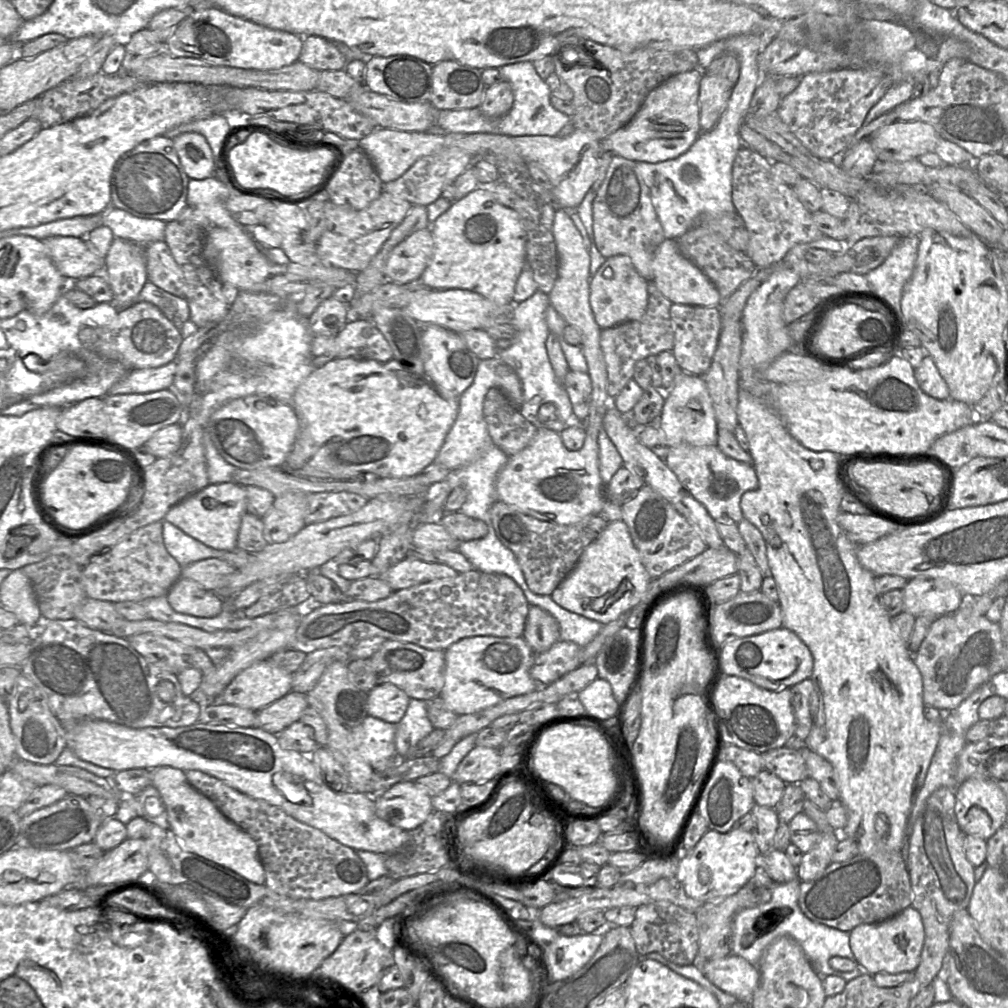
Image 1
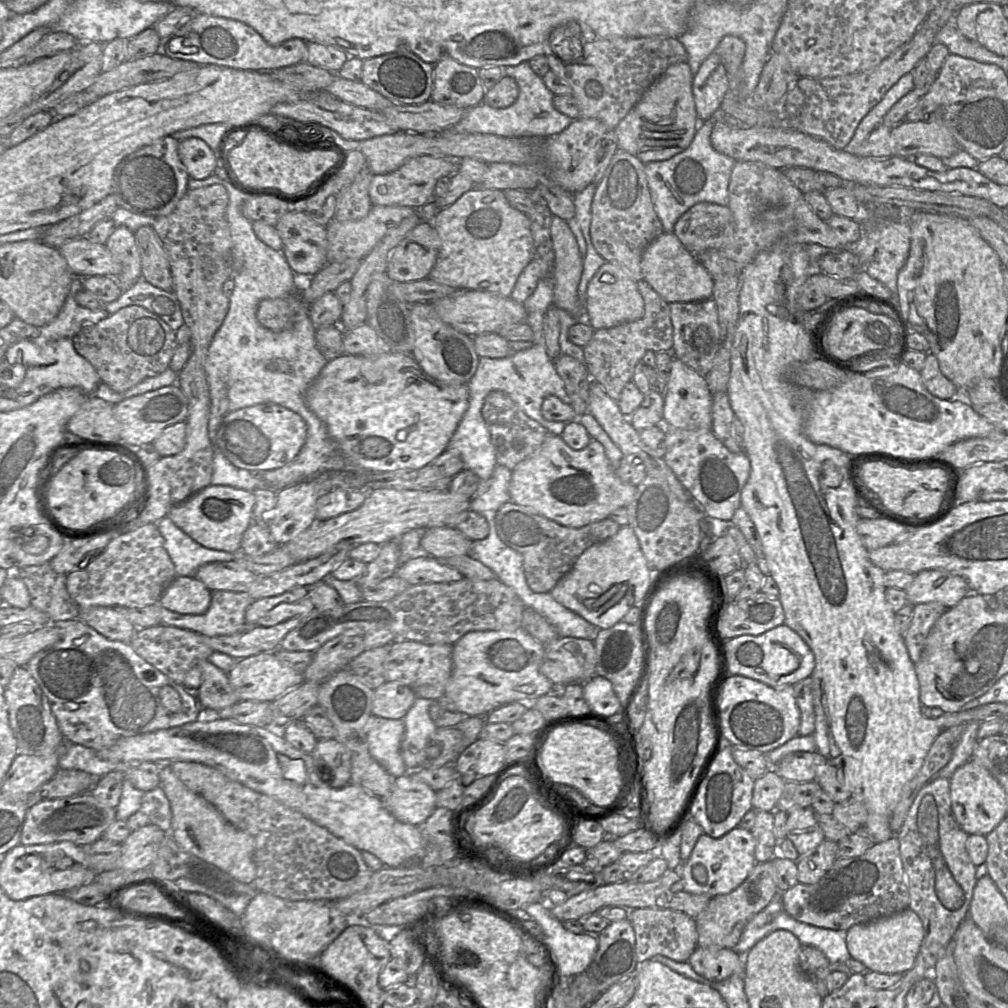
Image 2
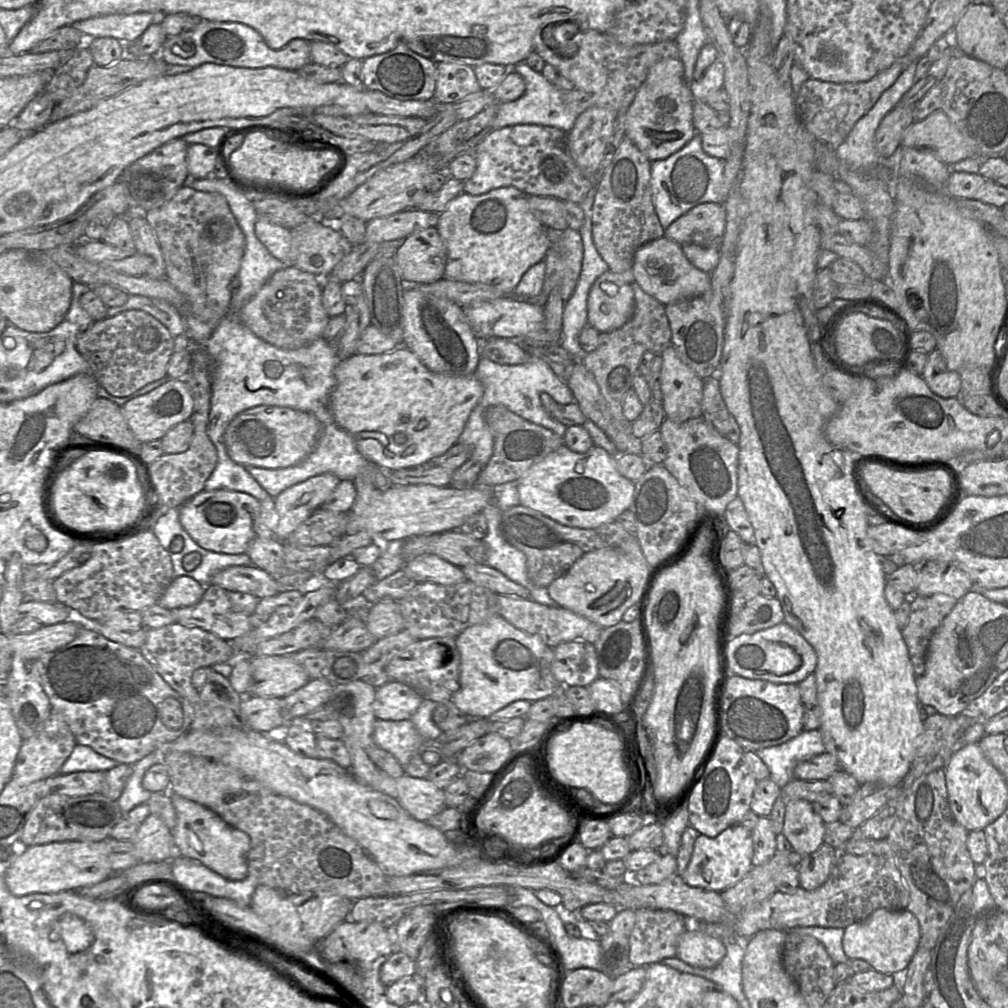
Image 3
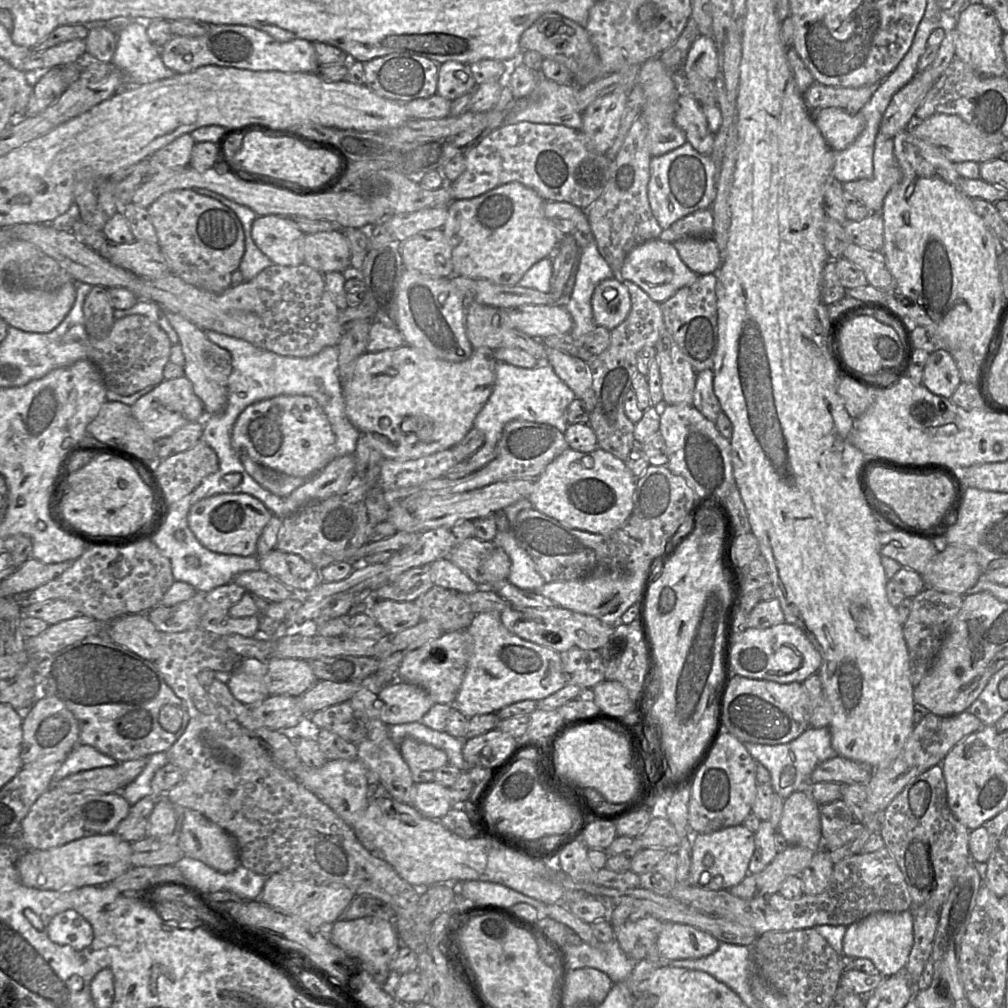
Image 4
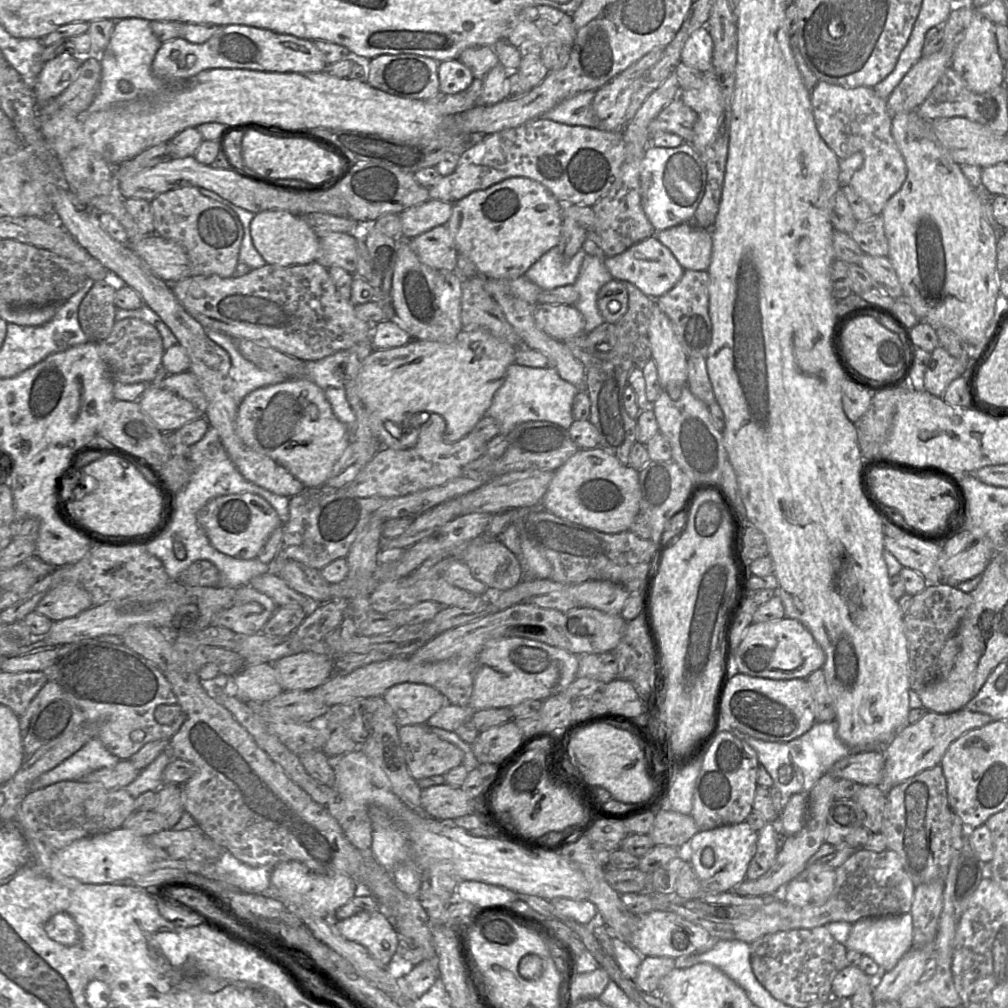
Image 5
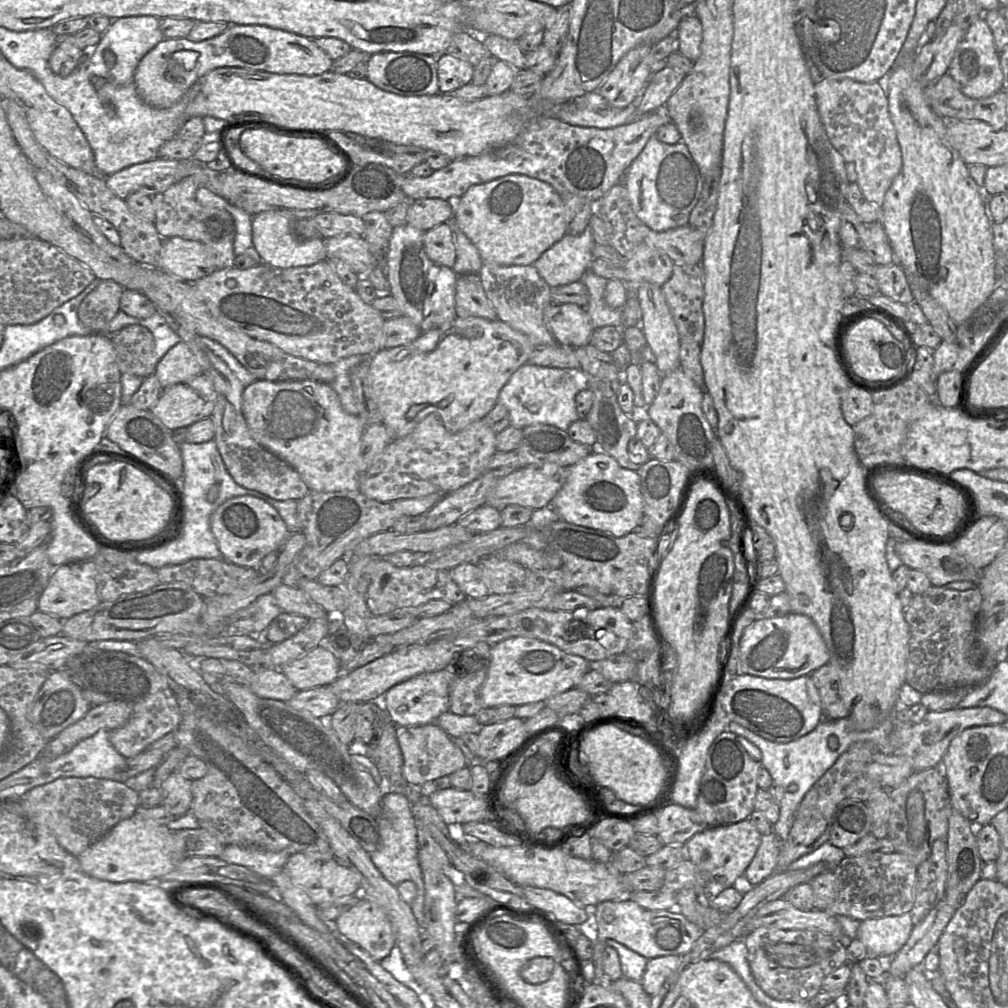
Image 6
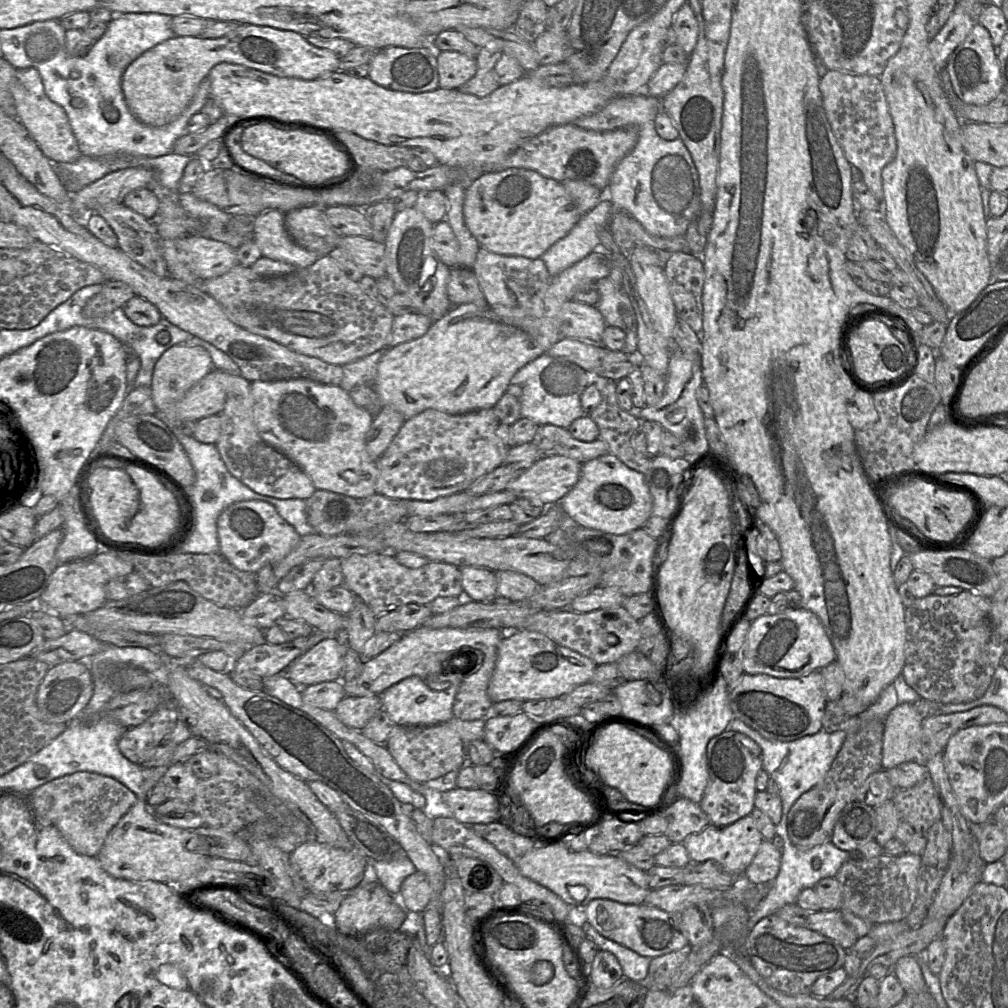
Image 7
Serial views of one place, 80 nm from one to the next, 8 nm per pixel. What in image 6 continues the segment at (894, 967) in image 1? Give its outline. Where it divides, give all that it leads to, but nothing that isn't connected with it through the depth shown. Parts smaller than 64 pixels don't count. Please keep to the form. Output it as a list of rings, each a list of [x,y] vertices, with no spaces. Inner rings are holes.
[[[910,912],[860,921],[859,939],[870,955],[890,959],[907,942],[915,921]]]

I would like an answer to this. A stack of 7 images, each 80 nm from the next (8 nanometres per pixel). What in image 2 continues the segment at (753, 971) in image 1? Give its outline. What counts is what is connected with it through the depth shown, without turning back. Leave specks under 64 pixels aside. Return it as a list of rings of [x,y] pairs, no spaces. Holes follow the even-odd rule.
[[[697,946],[687,962],[704,978],[721,981],[733,974],[743,975],[743,957],[734,949],[707,949]]]

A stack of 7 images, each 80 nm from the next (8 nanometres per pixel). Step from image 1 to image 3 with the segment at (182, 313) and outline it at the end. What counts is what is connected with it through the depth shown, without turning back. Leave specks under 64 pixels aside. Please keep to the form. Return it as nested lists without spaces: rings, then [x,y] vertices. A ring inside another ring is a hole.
[[[130,295],[127,302],[122,306],[108,307],[107,316],[116,316],[121,312],[131,309],[142,310],[152,315],[158,319],[175,338],[187,332],[185,320],[177,308],[169,302],[158,298]]]

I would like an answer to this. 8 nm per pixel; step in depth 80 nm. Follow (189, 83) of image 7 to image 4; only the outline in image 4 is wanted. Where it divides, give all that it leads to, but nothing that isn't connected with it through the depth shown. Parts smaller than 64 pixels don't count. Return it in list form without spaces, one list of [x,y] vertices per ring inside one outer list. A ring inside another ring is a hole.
[[[211,25],[209,31],[199,37],[172,36],[160,48],[160,56],[164,65],[176,74],[186,74],[206,65],[233,67],[252,71],[313,73],[320,65],[311,41],[296,38],[287,42],[280,42],[262,30],[245,25]]]

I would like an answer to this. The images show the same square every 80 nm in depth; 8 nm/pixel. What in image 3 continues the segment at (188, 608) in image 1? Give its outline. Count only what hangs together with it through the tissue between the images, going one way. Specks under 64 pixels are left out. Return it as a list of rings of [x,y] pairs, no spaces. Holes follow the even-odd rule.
[[[188,576],[175,577],[158,603],[164,608],[175,609],[197,604],[206,587]]]

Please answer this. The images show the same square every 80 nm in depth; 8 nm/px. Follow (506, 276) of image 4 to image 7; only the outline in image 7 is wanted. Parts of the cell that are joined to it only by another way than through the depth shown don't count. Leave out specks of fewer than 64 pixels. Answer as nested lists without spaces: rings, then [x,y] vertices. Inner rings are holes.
[[[522,168],[490,172],[474,180],[465,192],[463,216],[480,247],[495,254],[528,259],[540,258],[582,218],[563,183]]]

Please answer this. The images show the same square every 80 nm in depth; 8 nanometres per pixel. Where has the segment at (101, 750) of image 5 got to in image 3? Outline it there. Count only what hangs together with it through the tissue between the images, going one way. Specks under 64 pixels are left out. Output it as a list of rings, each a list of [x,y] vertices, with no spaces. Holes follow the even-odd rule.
[[[76,744],[72,753],[61,766],[60,774],[70,774],[82,771],[108,771],[119,763],[105,757],[89,746]]]

